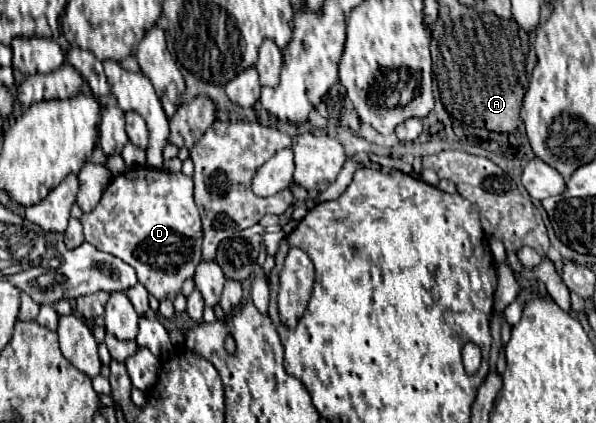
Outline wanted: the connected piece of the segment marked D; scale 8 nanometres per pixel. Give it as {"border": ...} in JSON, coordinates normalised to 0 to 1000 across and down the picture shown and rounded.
{"border":[[[233,392],[190,416],[169,463],[169,478],[156,501],[136,511],[136,530],[143,544],[143,567],[149,567],[163,591],[183,596],[213,619],[227,638],[230,662],[263,709],[294,709],[294,700],[304,690],[307,667],[314,657],[324,657],[327,634],[337,619],[337,520],[324,478],[324,426],[307,407]]]}

